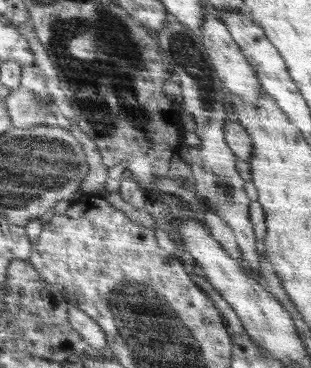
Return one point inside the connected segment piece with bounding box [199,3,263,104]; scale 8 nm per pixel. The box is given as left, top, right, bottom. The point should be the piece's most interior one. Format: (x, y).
(234, 69)

